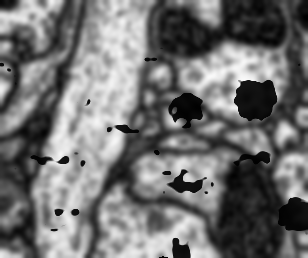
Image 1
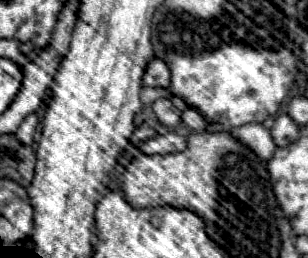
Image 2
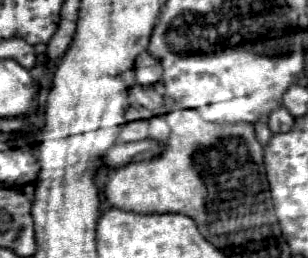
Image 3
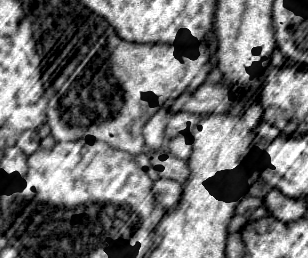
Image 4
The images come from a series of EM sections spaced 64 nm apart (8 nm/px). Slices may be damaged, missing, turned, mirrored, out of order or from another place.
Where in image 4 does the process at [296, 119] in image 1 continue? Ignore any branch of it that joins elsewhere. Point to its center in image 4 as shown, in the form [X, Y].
[13, 165]

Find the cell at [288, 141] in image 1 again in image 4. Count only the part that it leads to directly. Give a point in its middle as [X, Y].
[28, 141]

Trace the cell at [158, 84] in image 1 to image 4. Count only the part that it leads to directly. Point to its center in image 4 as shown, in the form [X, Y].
[168, 192]

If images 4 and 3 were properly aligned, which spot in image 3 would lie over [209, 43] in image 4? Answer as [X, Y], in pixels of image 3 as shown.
[99, 215]

